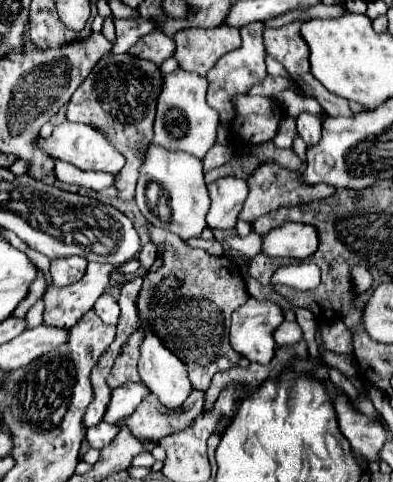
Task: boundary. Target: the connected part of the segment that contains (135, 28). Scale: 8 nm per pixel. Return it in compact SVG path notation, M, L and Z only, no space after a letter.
M136 18L136 20L114 20L116 24L116 42L112 52L122 54L128 52L142 36L158 30L152 18Z

